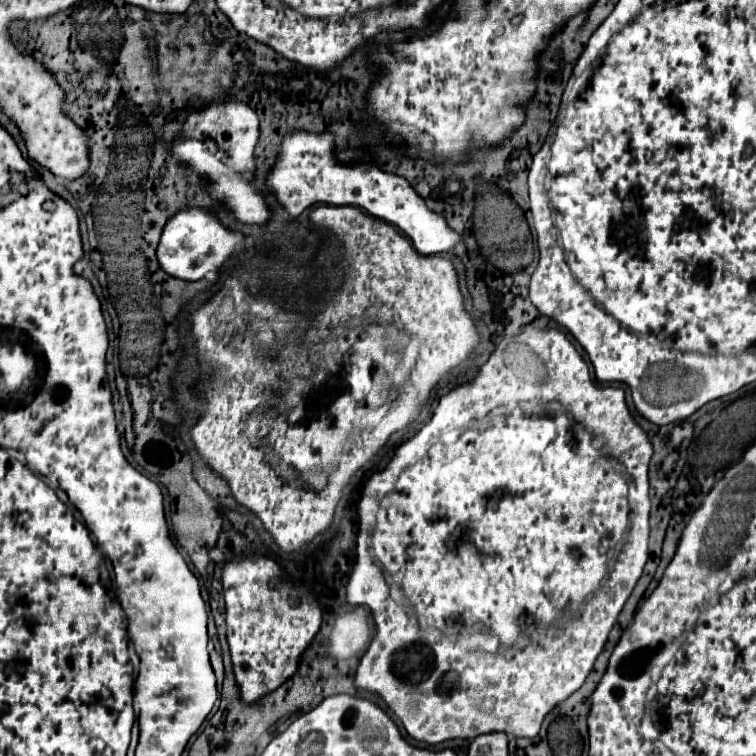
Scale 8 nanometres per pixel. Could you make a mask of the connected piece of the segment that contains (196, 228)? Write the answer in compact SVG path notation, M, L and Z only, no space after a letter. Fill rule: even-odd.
M198 207L178 211L164 227L160 245L158 245L158 261L160 267L172 277L184 281L198 281L208 273L214 273L234 251L236 245L242 243L242 233L232 233L218 223L218 219Z

